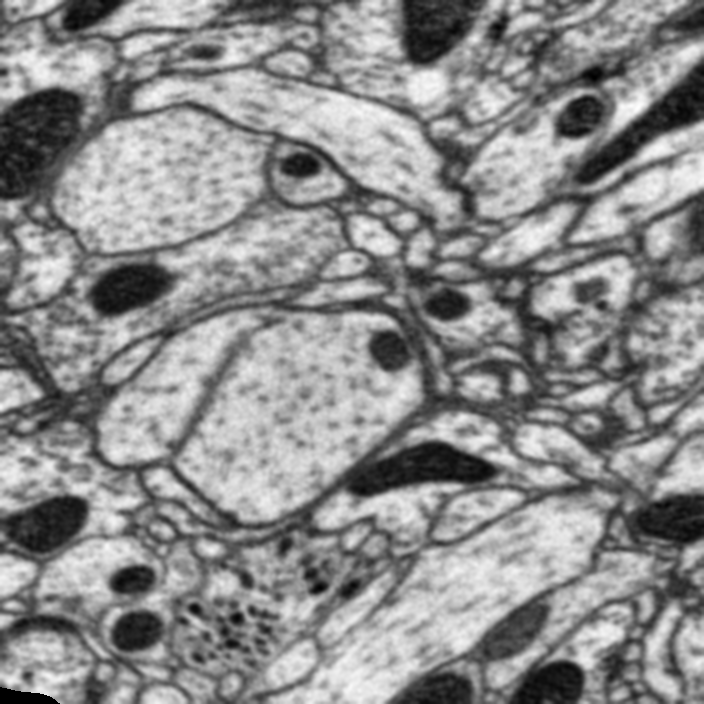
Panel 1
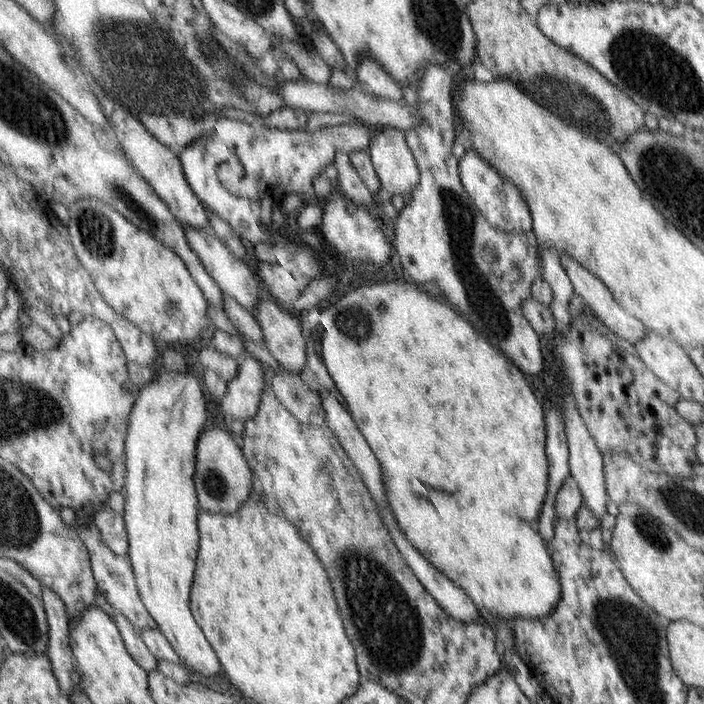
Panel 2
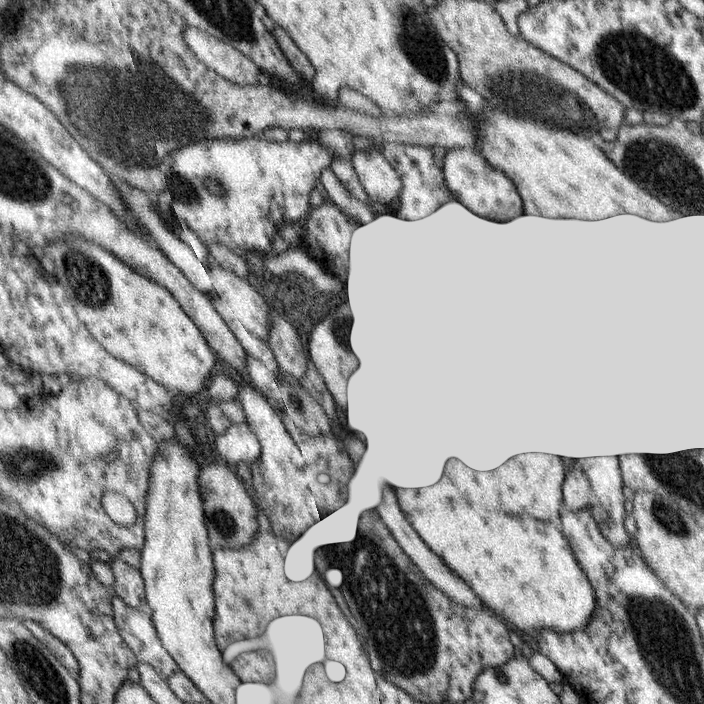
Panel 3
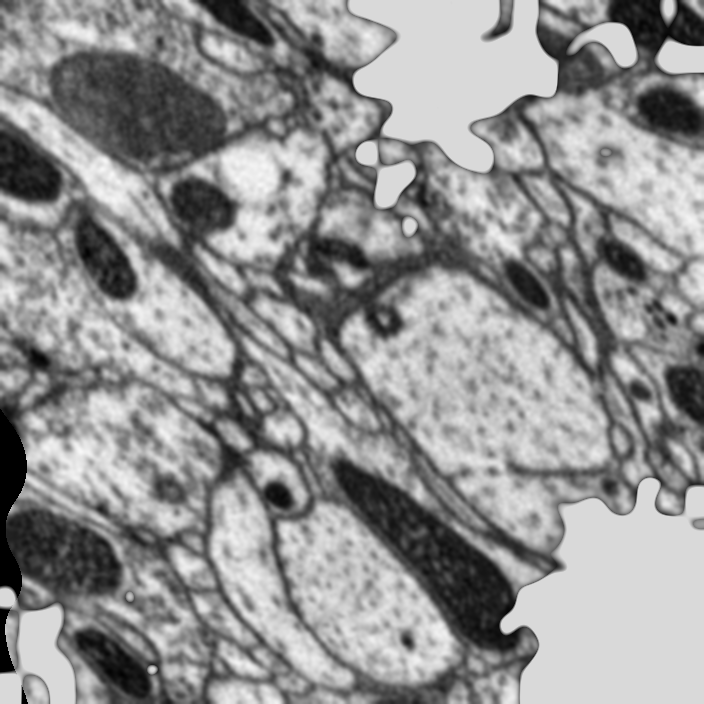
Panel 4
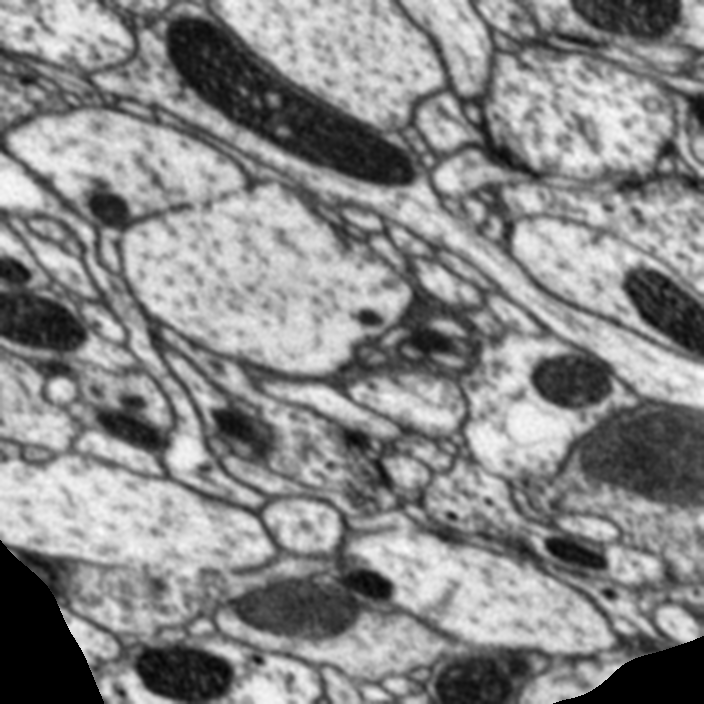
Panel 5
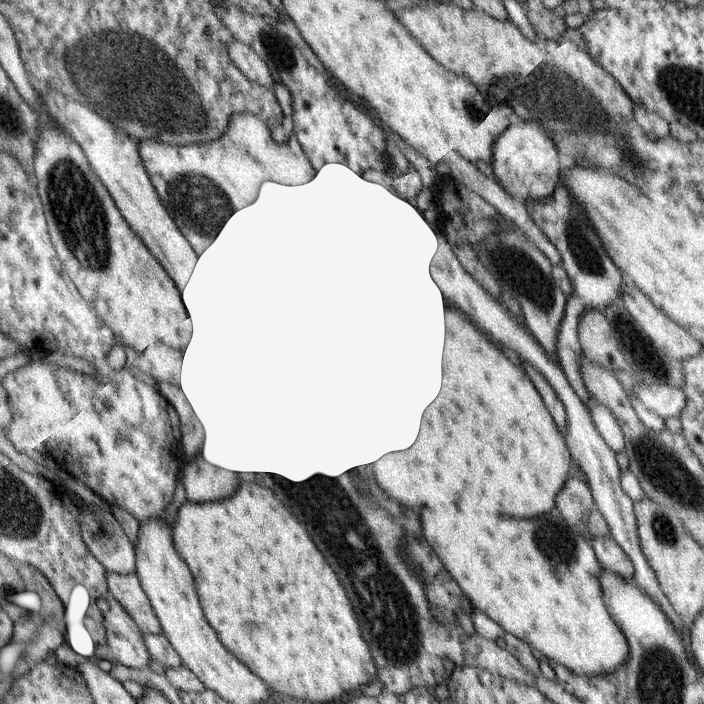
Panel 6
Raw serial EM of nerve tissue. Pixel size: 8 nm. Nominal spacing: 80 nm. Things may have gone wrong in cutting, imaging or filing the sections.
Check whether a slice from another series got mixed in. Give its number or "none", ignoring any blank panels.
none

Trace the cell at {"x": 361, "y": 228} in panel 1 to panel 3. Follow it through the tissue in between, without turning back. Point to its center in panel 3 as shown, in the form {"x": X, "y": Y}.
{"x": 241, "y": 445}

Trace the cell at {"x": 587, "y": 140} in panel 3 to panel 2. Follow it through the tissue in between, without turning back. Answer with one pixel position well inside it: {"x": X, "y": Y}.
{"x": 582, "y": 201}

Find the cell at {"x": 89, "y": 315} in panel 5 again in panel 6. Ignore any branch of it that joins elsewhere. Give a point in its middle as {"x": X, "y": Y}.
{"x": 604, "y": 422}

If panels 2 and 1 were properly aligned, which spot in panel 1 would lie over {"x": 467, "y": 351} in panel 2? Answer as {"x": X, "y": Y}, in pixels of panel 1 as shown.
{"x": 345, "y": 444}

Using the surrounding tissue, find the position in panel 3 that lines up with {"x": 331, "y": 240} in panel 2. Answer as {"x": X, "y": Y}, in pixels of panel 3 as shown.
{"x": 327, "y": 253}

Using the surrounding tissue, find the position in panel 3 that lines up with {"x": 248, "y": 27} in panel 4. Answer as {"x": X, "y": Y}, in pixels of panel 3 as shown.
{"x": 245, "y": 32}

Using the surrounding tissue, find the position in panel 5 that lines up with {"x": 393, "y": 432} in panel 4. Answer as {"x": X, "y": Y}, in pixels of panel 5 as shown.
{"x": 331, "y": 215}

